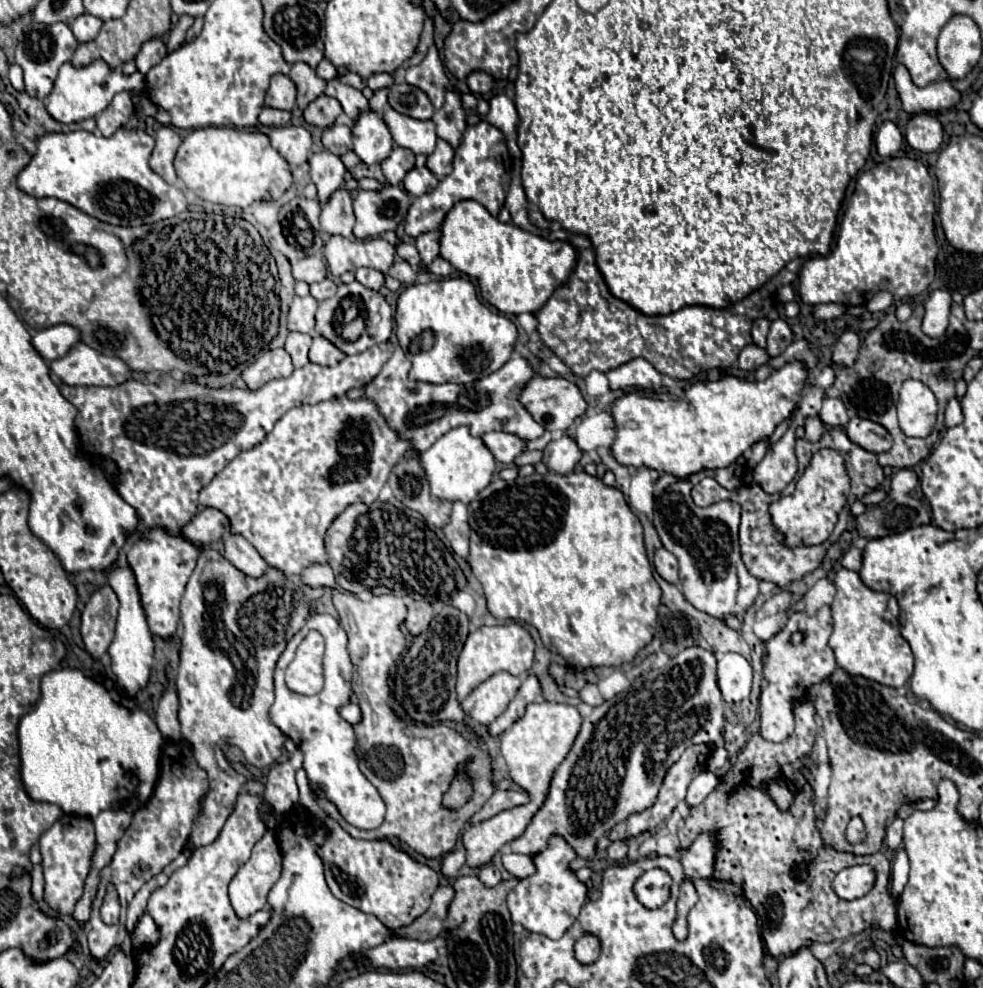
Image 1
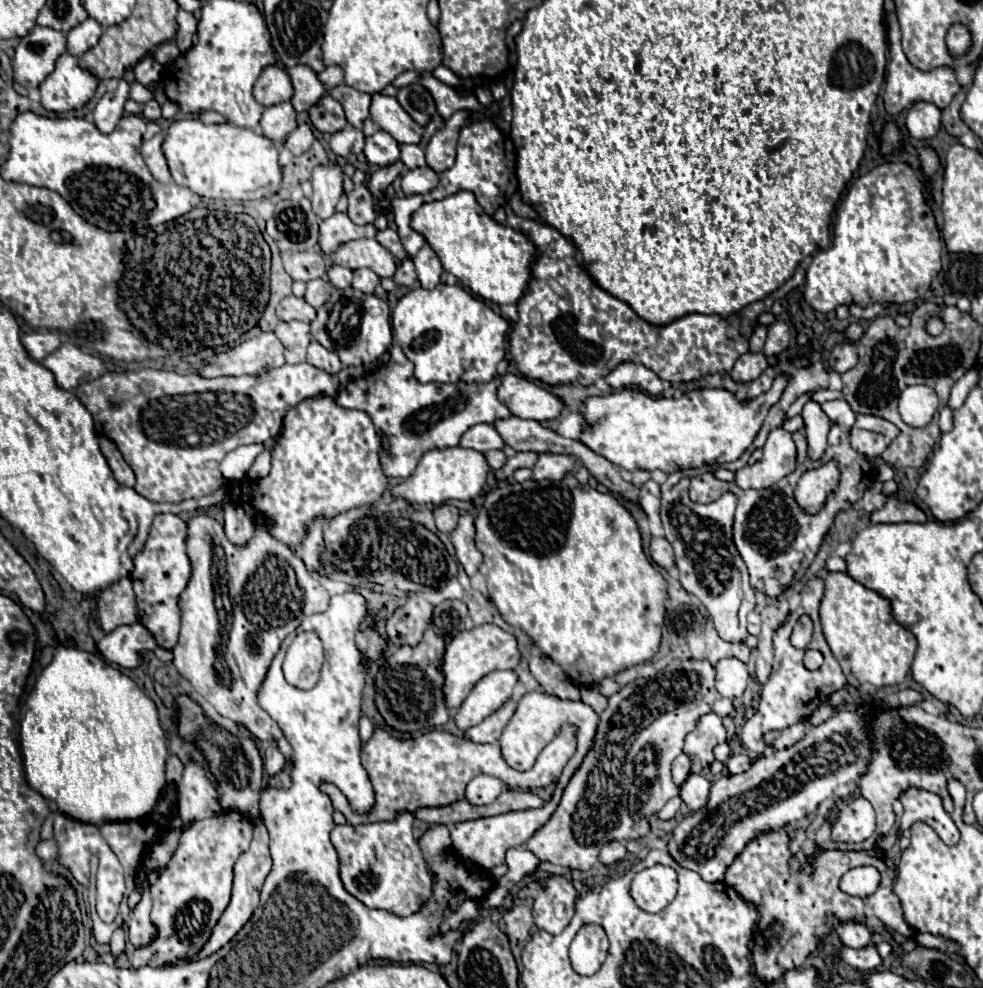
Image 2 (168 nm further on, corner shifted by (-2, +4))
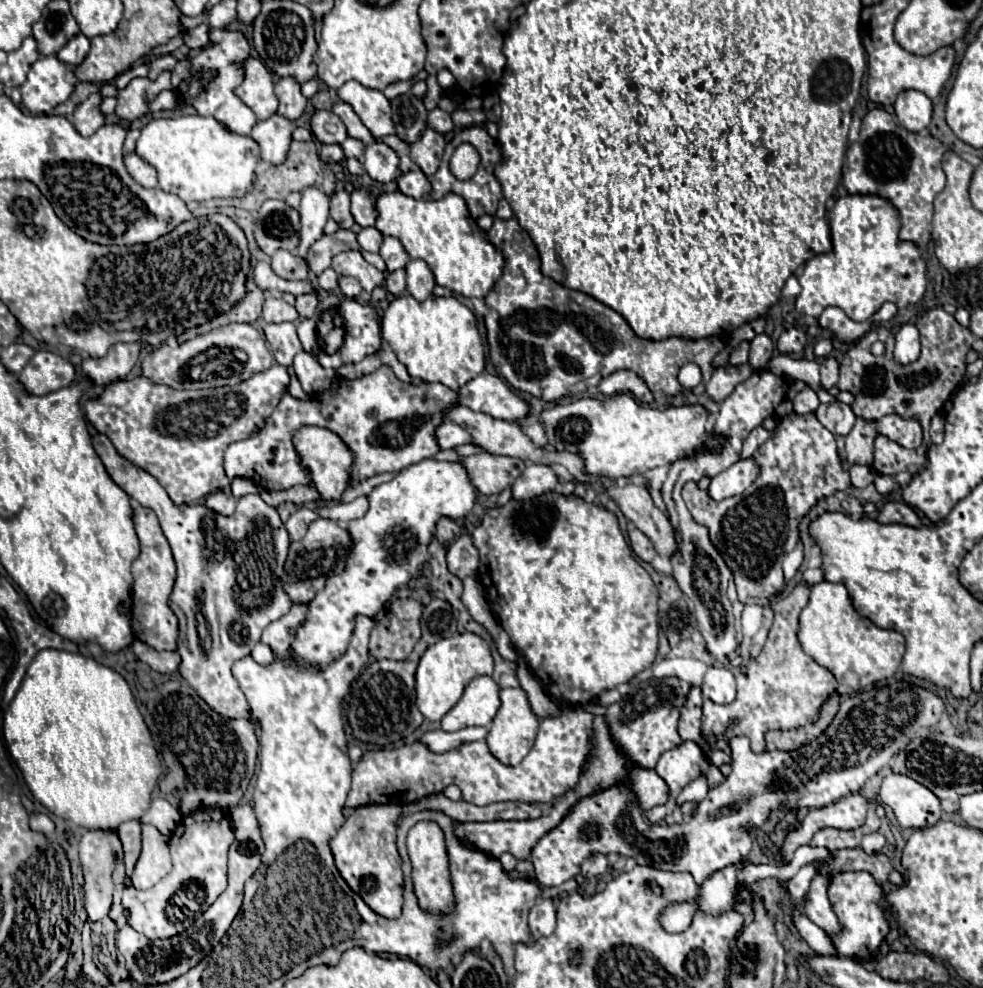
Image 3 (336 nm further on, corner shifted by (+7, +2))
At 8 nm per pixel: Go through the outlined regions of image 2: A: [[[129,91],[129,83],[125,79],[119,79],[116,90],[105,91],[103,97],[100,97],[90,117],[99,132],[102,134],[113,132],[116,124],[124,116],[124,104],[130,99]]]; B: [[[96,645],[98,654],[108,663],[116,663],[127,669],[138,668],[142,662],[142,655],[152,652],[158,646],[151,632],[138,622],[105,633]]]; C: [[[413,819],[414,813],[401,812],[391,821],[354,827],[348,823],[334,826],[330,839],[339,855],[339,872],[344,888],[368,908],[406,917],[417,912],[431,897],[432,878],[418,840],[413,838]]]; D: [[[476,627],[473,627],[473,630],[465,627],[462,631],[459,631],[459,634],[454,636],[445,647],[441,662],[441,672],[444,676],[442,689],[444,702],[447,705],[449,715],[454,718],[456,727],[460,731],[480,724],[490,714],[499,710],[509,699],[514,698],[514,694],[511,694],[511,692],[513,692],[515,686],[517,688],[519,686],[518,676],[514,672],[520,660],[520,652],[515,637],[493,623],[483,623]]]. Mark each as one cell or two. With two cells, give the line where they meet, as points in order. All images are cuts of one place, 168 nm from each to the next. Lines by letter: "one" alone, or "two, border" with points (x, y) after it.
A: one
B: one
C: one
D: two, border (513, 670), (498, 669), (489, 671), (470, 690), (452, 716)

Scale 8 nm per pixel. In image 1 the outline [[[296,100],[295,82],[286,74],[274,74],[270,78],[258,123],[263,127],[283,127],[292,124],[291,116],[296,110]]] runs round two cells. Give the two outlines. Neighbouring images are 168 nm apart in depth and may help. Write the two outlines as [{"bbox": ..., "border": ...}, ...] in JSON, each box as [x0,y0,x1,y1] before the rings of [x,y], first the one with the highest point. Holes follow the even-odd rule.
[{"bbox":[264,74,297,112],"border":[[[274,74],[270,78],[264,106],[295,112],[297,88],[295,82],[286,74]]]},{"bbox":[258,106,292,127],"border":[[[264,106],[259,113],[258,123],[263,127],[283,127],[292,124],[292,111],[278,110],[277,108],[269,108]]]}]

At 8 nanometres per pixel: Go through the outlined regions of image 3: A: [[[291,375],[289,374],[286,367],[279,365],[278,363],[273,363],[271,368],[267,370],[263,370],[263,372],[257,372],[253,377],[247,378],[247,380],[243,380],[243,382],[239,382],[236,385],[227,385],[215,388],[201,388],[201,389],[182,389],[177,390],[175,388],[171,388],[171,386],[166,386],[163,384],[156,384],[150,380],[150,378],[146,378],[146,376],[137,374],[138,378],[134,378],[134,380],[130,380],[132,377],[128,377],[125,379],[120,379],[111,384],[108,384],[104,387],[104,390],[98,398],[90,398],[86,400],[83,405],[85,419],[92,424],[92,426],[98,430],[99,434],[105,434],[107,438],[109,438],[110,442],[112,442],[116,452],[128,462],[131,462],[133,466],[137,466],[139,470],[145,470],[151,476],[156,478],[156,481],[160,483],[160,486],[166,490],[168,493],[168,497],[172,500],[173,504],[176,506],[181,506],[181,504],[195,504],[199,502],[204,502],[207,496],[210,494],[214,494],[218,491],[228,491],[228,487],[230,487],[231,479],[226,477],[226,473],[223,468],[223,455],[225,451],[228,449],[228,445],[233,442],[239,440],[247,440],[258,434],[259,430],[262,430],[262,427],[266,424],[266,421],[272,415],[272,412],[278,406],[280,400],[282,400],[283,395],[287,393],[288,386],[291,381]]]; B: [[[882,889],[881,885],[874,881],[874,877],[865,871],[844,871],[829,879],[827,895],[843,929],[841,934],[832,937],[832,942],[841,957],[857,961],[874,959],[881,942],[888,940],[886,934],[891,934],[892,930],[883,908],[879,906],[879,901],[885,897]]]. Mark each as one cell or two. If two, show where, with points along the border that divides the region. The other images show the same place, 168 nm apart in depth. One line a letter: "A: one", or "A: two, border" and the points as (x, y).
A: one
B: one

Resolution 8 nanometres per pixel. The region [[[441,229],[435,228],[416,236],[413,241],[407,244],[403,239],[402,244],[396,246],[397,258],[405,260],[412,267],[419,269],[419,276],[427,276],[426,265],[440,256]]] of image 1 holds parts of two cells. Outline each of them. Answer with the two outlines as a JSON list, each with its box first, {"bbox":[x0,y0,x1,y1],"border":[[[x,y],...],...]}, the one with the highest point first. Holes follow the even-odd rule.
[{"bbox":[413,228,441,277],"border":[[[435,228],[435,230],[430,230],[423,232],[420,236],[416,236],[413,240],[414,245],[421,255],[423,262],[422,268],[419,268],[419,276],[423,277],[423,274],[427,276],[426,265],[440,256],[440,240],[441,240],[441,229]]]},{"bbox":[396,239,423,269],"border":[[[403,239],[402,244],[396,246],[397,258],[405,260],[407,263],[412,265],[412,267],[419,269],[422,268],[423,262],[417,247],[414,245],[413,241],[407,244],[407,239]]]}]

